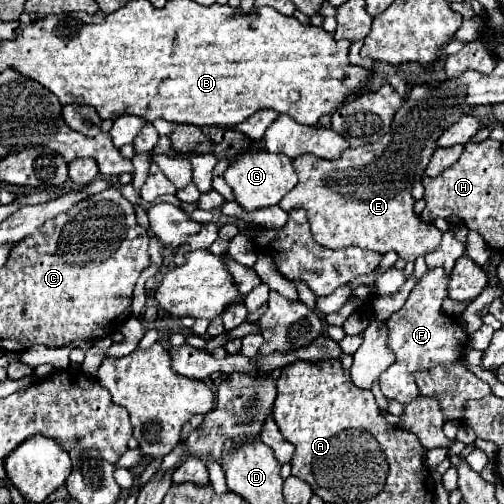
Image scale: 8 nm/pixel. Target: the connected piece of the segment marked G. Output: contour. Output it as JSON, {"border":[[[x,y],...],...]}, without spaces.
{"border":[[[247,150],[243,154],[237,154],[223,176],[235,192],[235,202],[239,202],[247,210],[257,210],[257,208],[279,204],[279,200],[297,182],[297,174],[291,166],[291,160],[283,154],[273,154],[267,150]]]}

